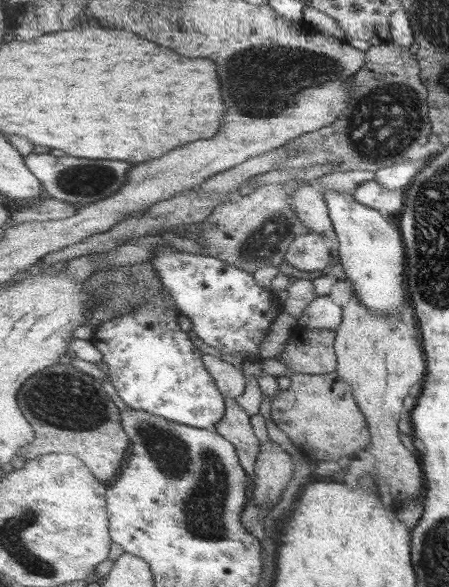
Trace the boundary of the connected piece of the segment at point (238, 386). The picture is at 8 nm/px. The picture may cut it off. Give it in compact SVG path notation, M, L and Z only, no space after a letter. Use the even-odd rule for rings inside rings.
M205 354L204 362L225 397L231 396L237 399L245 393L248 379L242 368L237 369L235 363L223 361L221 356Z

